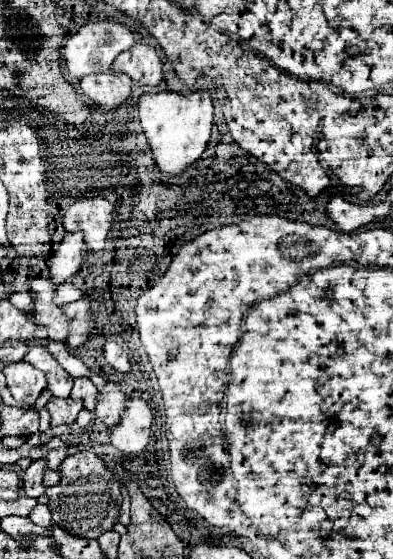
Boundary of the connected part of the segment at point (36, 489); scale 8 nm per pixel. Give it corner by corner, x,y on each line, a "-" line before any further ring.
40,458
40,460
34,460
30,464
30,468
24,472
24,490
26,490
26,496
32,496
32,498
38,498
44,494
46,486
42,484
42,476
44,476
44,470
46,470
46,460

